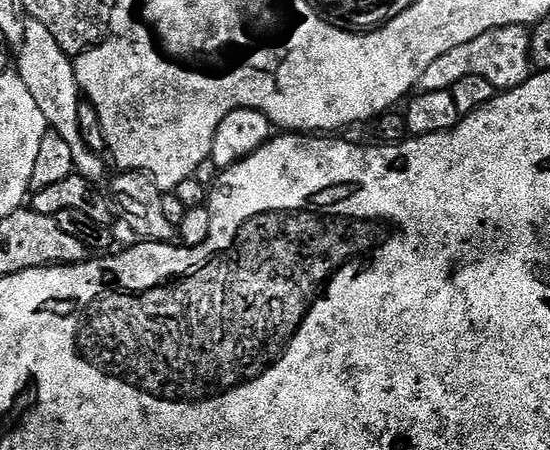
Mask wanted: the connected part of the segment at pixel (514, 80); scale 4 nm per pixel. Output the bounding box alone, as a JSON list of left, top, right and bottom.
[419,26,533,92]

